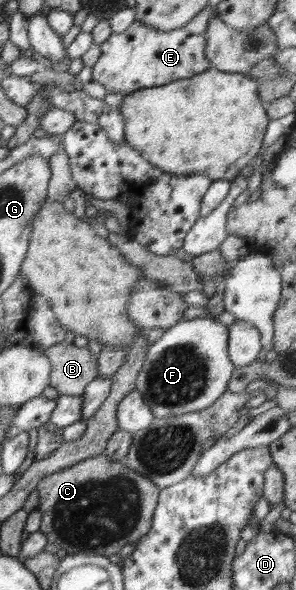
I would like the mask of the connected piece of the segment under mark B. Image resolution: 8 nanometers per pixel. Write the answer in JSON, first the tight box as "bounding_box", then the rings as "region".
{"bounding_box":[45,343,98,396],"region":[[[59,343],[45,350],[52,360],[52,383],[59,394],[81,396],[89,383],[97,379],[98,358],[87,347]]]}

